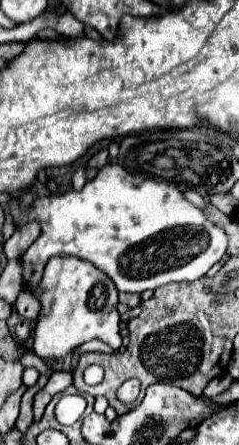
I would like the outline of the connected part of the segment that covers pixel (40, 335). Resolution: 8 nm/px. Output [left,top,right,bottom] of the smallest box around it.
[33,257,121,361]

